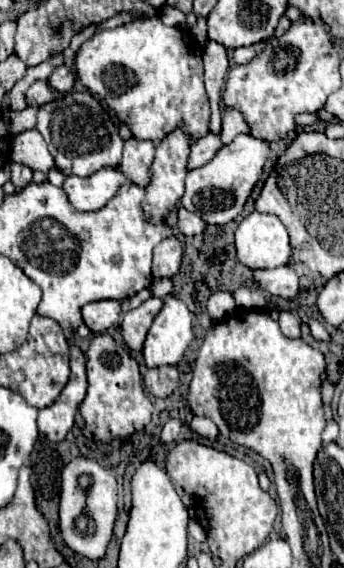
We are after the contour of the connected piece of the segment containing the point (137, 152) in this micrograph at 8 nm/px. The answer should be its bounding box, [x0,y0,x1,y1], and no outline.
[120,136,156,186]

